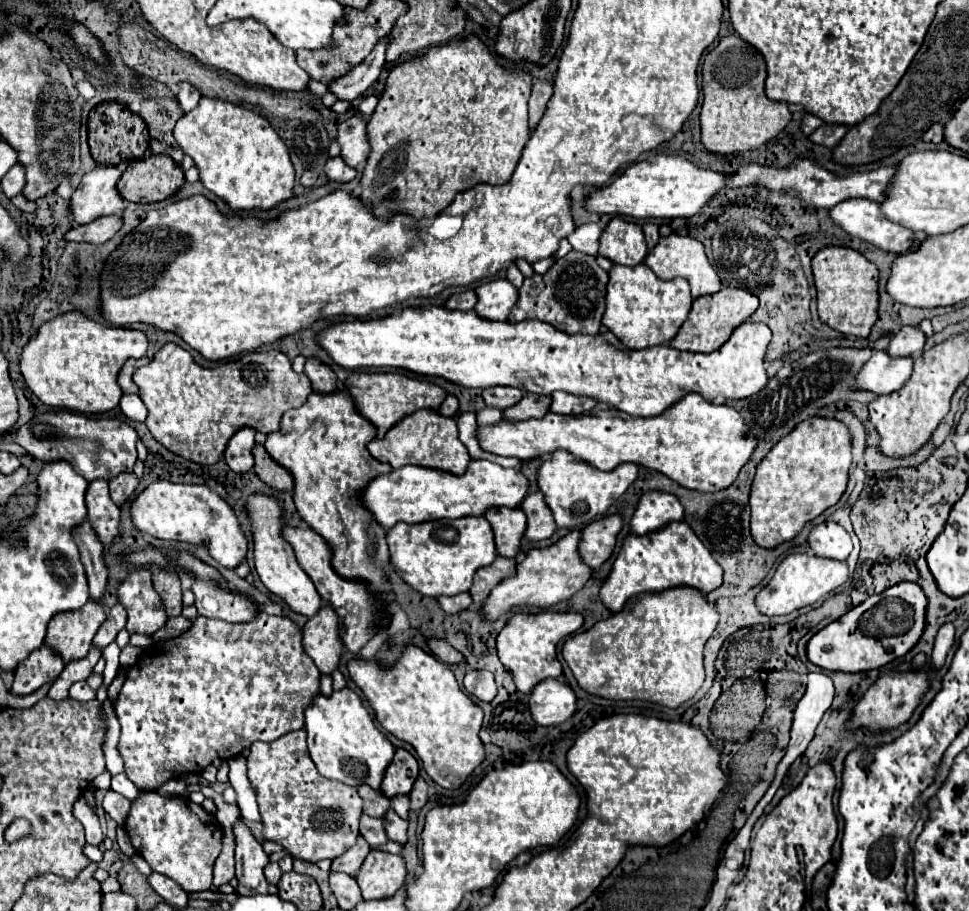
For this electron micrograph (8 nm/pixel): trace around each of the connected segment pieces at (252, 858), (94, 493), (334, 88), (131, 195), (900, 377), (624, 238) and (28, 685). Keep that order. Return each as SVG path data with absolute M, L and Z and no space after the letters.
M239 817L233 825L233 833L235 833L235 861L237 861L237 879L239 879L239 887L237 893L239 895L255 895L255 893L275 893L275 885L269 885L264 876L264 867L269 863L269 856L263 850L263 845L255 839L255 835L251 833L251 829L247 827L247 823L243 821L243 817Z
M97 479L95 483L89 483L87 495L85 495L89 521L99 535L103 543L113 541L119 527L119 507L109 497L109 487L105 479Z
M383 37L375 45L371 55L363 63L359 63L359 67L353 67L347 75L335 79L329 85L329 91L345 101L355 101L357 97L361 97L377 81L377 77L384 70L386 66L385 51L387 51L389 43L391 43L391 37Z
M167 155L133 159L119 179L119 193L133 203L157 203L173 197L185 183L183 169Z
M877 351L859 371L857 387L875 391L877 395L891 393L905 385L911 371L913 371L911 357L893 359L887 355L887 351Z
M613 217L599 237L599 255L619 265L639 265L647 255L641 225Z
M43 645L41 649L33 651L23 663L19 663L19 667L15 669L15 681L11 693L19 697L29 695L37 691L41 685L57 679L63 667L65 667L63 659L59 659L59 655L51 653L49 647Z

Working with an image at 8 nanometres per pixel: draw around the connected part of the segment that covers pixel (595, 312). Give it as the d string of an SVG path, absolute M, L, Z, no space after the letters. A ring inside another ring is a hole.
M571 249L565 257L557 259L545 275L525 279L523 287L519 289L519 301L509 313L509 321L539 319L559 327L565 333L597 333L605 311L607 281L609 275L599 267L597 257Z

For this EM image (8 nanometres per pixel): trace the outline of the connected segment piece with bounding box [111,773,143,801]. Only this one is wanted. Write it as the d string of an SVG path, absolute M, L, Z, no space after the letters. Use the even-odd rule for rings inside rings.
M119 773L119 775L113 775L113 779L111 779L111 789L113 791L117 791L117 793L121 793L123 797L127 797L127 799L137 799L143 791L139 791L129 779L127 779L127 775L125 773Z

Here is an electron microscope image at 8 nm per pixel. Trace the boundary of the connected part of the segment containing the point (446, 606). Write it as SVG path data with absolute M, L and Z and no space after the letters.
M459 593L459 595L453 595L453 597L439 597L437 601L439 601L439 605L445 613L459 613L465 607L473 605L473 599L471 599L469 593Z

